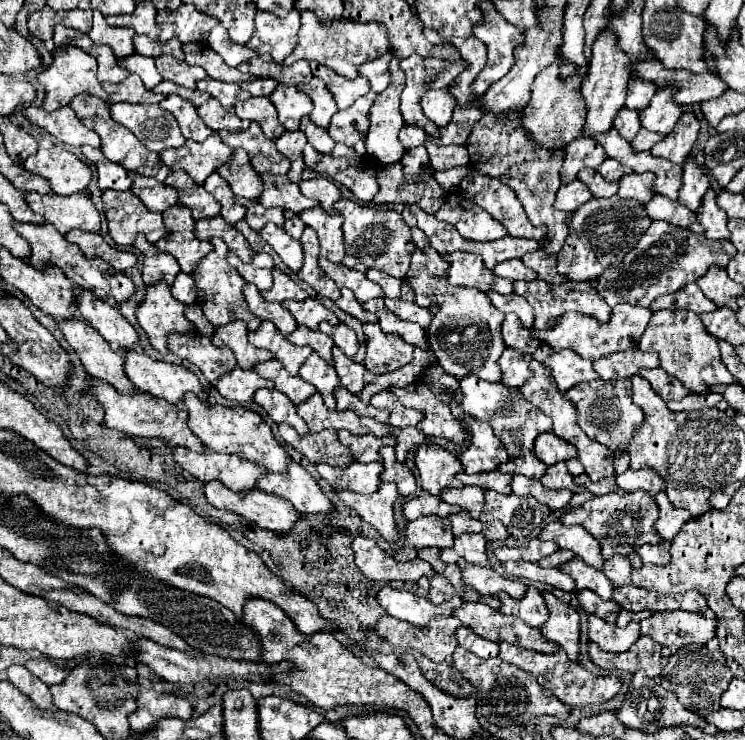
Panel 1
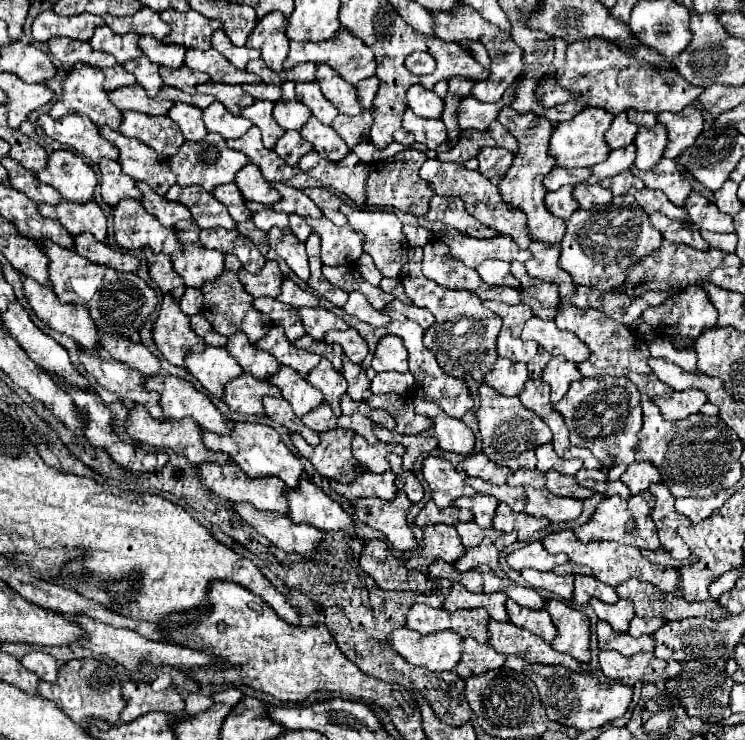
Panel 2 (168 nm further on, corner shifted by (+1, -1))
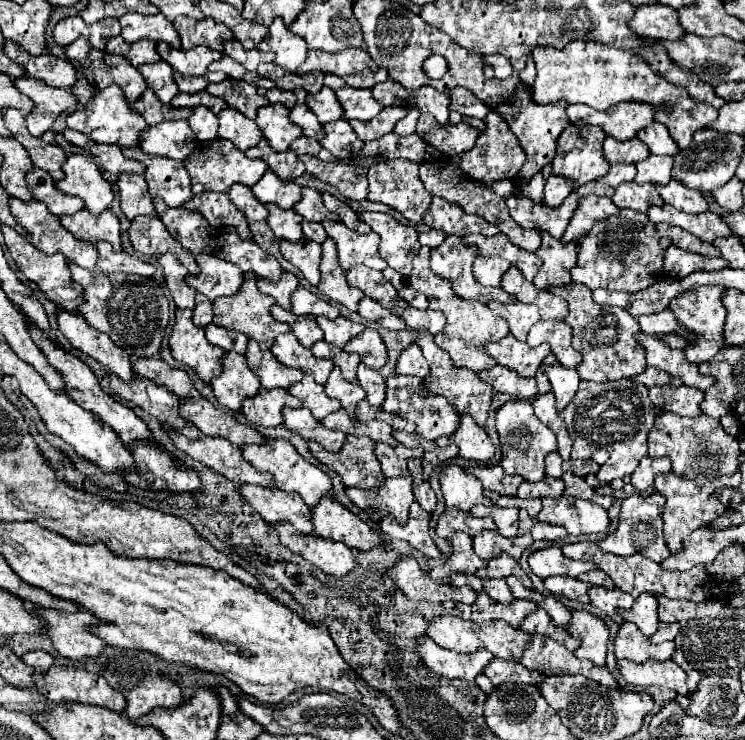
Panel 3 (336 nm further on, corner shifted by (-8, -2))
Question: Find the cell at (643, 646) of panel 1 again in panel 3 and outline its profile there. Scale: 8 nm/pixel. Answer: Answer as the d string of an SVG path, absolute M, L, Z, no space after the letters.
M617 660L621 676L633 686L667 686L679 694L687 694L685 672L671 660L647 660L643 664L631 660Z

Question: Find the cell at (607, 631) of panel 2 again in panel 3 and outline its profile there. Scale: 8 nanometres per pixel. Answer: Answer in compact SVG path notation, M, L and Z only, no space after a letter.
M623 622L619 626L613 644L615 644L615 656L617 658L627 658L627 660L633 660L633 662L645 662L649 658L669 660L673 650L675 650L673 642L651 644L649 638L643 636L639 632L639 628L631 622Z

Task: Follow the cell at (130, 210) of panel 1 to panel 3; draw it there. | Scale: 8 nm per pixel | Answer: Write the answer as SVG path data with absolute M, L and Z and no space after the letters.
M137 216L131 222L127 234L137 252L147 254L147 256L159 256L165 252L173 252L179 258L179 262L189 270L189 274L197 272L193 254L187 248L181 248L181 244L177 244L177 240L169 236L159 216Z

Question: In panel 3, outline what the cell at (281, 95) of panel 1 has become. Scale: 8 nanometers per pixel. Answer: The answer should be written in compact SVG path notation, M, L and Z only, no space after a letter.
M295 88L295 96L297 96L297 104L293 106L293 110L291 110L291 114L289 114L291 122L297 124L297 126L303 130L305 136L315 138L315 140L321 140L323 128L321 128L317 116L315 116L315 114L307 108L307 104L305 104L307 92L305 92L303 88Z

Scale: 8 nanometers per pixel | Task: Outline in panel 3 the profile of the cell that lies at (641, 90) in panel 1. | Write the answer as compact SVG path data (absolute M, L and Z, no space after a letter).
M653 122L651 126L643 128L639 134L637 134L639 140L643 140L649 148L651 154L663 154L663 156L675 156L679 152L677 144L673 142L673 138L669 136L667 128L659 122Z

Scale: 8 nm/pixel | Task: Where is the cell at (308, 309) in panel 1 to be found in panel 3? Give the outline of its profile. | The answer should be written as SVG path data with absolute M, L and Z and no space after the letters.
M317 316L317 324L325 334L325 340L337 348L343 348L345 342L349 342L353 336L361 334L365 330L363 324L353 322L345 316L339 316L335 320L327 320L325 316Z

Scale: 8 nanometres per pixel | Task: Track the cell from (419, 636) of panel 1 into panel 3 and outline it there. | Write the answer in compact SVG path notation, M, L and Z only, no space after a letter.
M419 636L415 650L421 656L423 664L435 674L445 676L445 678L461 678L469 682L473 682L475 676L483 672L485 664L493 660L493 654L487 650L477 650L471 654L445 650L437 646L429 636Z

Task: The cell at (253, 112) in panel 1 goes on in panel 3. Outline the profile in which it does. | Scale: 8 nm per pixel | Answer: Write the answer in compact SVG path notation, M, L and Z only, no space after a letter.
M269 104L259 108L255 122L275 152L285 152L289 144L303 134L289 120L289 108L285 108L283 104Z

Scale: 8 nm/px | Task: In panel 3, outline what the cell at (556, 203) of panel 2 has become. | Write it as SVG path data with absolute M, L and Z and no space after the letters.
M571 192L567 200L555 208L549 208L545 204L533 204L531 200L525 200L513 194L507 198L507 208L511 218L519 226L537 228L537 230L541 228L541 230L547 230L551 236L561 238L577 208L577 202L579 202L577 192Z

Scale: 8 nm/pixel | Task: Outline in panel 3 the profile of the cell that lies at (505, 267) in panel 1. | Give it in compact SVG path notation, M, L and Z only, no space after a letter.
M475 258L473 264L473 274L477 276L477 280L485 286L495 286L495 288L501 286L501 278L507 270L509 270L509 262L501 258L489 258L489 260Z

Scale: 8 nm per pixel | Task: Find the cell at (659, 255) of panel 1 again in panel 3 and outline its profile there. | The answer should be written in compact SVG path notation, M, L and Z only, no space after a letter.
M669 246L665 252L665 264L669 264L669 278L683 278L691 272L711 272L729 268L729 262L721 256L709 258L701 254L689 254L677 246Z

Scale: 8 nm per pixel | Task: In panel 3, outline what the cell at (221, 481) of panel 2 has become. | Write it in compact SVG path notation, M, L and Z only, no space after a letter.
M243 484L239 492L253 506L253 510L259 512L269 524L287 520L299 532L313 534L313 526L309 520L311 510L297 492L285 492L279 488L261 488L249 484Z

